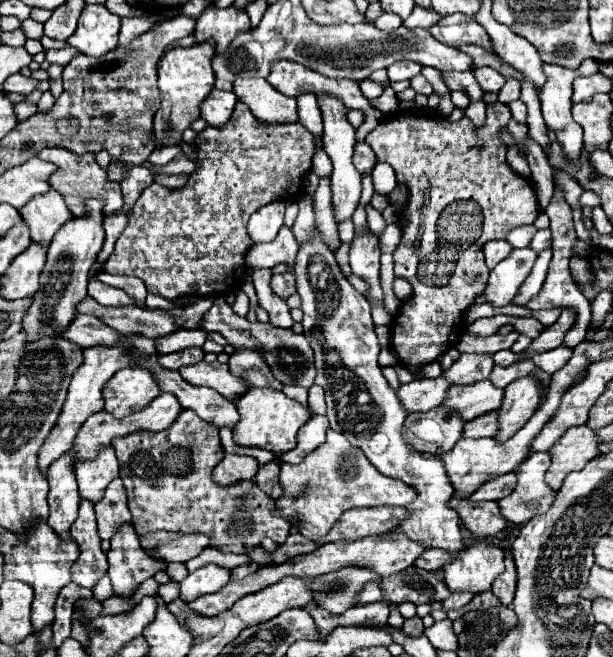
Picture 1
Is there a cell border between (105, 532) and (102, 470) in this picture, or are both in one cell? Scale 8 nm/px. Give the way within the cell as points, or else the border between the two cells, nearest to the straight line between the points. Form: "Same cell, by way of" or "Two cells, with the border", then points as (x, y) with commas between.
Two cells, with the border (94, 504), (103, 498), (107, 485), (109, 485), (109, 483), (111, 483), (113, 479), (117, 479), (117, 477), (120, 477)

